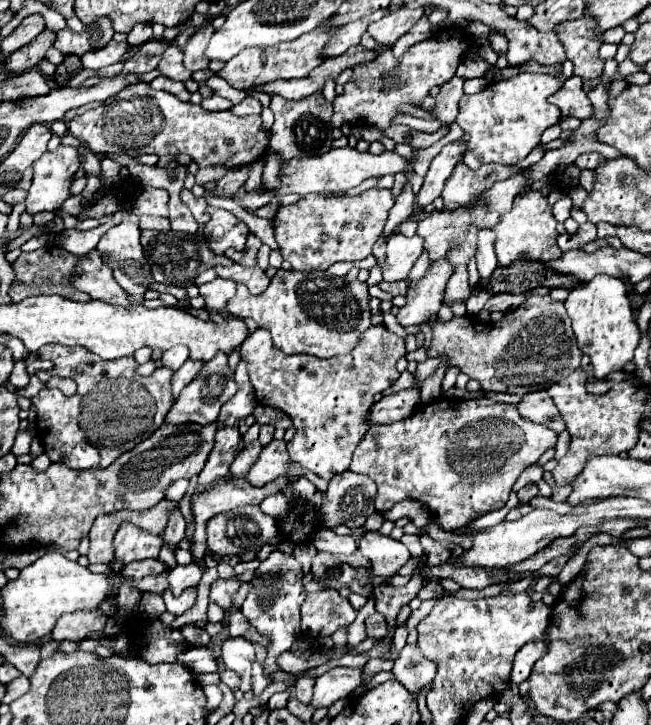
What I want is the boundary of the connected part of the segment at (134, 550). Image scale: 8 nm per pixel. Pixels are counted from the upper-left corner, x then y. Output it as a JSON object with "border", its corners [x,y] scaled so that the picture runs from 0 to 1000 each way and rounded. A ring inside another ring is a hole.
{"border":[[[187,721],[178,741],[178,771],[184,771],[190,779],[200,774],[215,771],[240,771],[249,754],[249,741],[233,738],[203,721]]]}

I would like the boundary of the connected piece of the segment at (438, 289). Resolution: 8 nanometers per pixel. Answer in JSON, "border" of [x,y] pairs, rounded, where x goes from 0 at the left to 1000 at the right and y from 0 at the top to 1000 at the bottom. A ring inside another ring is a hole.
{"border":[[[673,357],[664,363],[654,374],[654,379],[627,396],[624,404],[624,421],[611,432],[611,446],[618,451],[627,448],[645,448],[654,446],[654,440],[664,432],[673,432],[679,412],[682,412],[682,399],[697,377],[697,368],[688,363],[688,357]]]}

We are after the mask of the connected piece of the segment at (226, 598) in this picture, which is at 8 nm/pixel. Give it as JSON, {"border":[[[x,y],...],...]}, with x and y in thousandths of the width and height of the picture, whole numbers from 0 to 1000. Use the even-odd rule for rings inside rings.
{"border":[[[332,799],[323,810],[323,829],[338,834],[344,843],[353,843],[353,832],[356,832],[356,818],[366,815],[369,804],[363,799],[344,801],[344,799]]]}

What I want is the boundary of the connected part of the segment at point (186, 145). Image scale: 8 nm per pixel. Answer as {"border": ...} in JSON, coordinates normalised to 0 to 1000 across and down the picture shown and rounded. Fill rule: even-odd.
{"border":[[[206,114],[166,137],[166,142],[117,159],[104,178],[147,214],[194,211],[200,217],[212,217],[221,211],[286,211],[307,230],[341,228],[341,219],[356,219],[356,228],[347,230],[375,230],[402,217],[412,203],[415,186],[399,181],[399,172],[399,159],[363,161],[353,153],[316,153],[292,139],[276,139],[255,126],[237,126],[224,114]]]}

